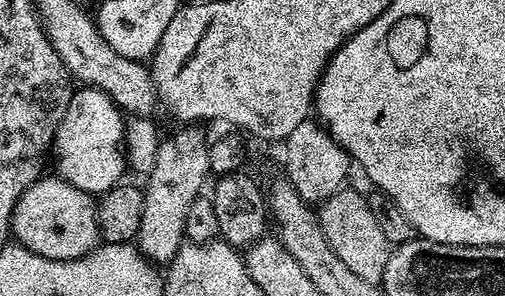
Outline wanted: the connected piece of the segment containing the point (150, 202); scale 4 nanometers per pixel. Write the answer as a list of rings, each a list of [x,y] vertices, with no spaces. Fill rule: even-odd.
[[[185,125],[174,133],[170,139],[162,138],[158,145],[158,153],[155,156],[155,165],[144,180],[143,190],[145,193],[145,204],[143,205],[143,217],[139,221],[139,233],[135,240],[138,251],[153,265],[168,265],[175,257],[177,250],[181,248],[185,239],[185,226],[187,225],[187,209],[191,201],[195,201],[197,195],[202,194],[205,178],[210,178],[209,170],[209,143],[205,135],[200,131],[200,126]]]

